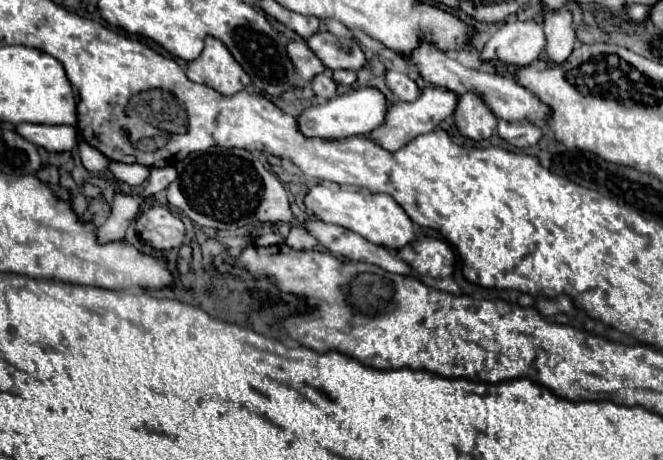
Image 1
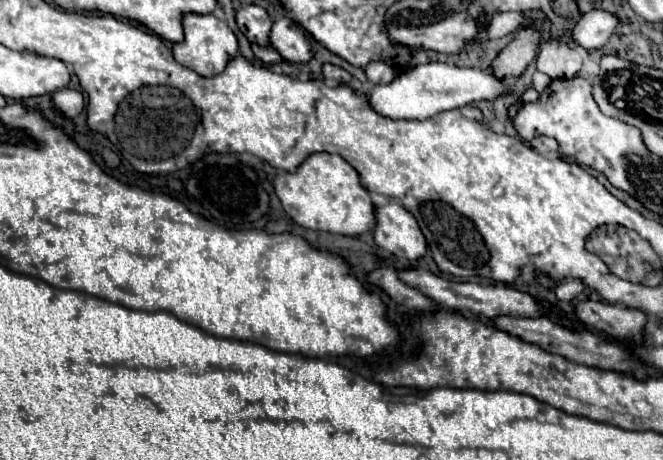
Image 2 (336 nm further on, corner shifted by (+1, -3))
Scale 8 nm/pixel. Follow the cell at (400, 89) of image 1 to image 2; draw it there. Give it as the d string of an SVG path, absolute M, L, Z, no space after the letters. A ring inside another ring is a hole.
M380 60L380 62L370 62L370 64L364 68L364 72L366 72L368 80L374 82L374 84L388 84L388 82L392 82L394 76L396 76L394 68L388 66L388 64L382 62L382 60Z

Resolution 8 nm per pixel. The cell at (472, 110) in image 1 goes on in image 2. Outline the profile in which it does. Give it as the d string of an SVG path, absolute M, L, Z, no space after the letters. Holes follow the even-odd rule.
M530 28L518 30L516 38L498 54L496 62L492 64L494 74L498 78L520 76L526 70L528 62L534 60L538 42L540 42L540 32L530 30Z

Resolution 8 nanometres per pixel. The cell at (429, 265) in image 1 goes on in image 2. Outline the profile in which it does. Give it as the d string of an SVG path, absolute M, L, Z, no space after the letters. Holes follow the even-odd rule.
M398 202L376 206L374 240L380 248L398 258L418 260L426 254L426 240L418 228L416 218Z

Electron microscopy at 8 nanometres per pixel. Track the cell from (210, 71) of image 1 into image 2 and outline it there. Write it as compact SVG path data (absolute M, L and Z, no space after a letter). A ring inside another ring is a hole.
M184 14L182 16L182 26L184 26L184 40L172 44L172 52L176 62L180 62L186 68L192 68L200 76L216 76L220 74L230 58L236 56L238 52L238 40L234 32L228 28L224 20L220 20L214 14Z

